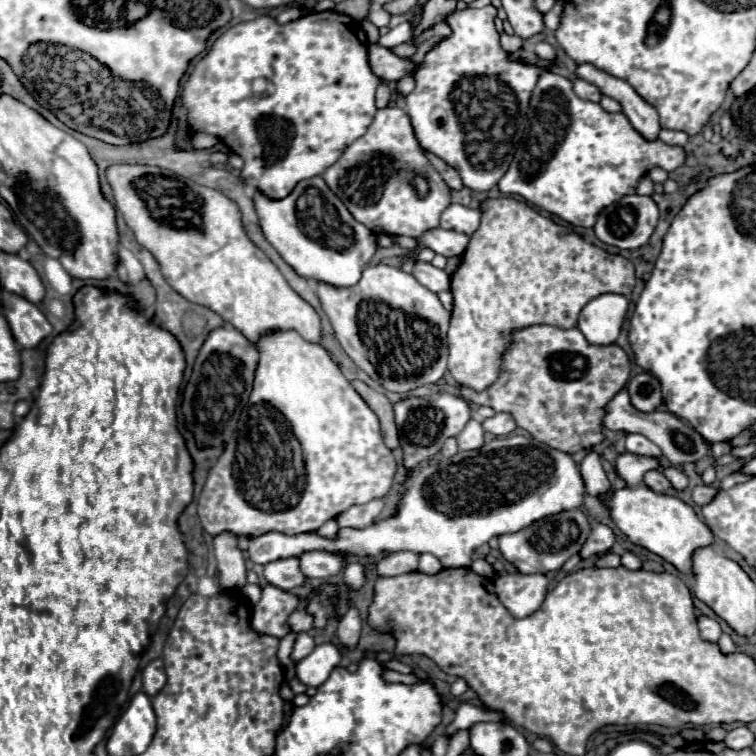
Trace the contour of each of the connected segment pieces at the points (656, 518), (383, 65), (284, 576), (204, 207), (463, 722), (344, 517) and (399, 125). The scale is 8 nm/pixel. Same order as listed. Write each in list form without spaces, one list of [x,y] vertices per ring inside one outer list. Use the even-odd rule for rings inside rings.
[[[647,485],[639,487],[623,487],[613,491],[609,499],[603,501],[613,523],[629,537],[631,543],[649,549],[661,559],[669,561],[677,571],[691,575],[691,555],[695,549],[711,545],[713,533],[709,527],[697,517],[695,509],[673,495],[655,493]]]
[[[369,45],[369,63],[375,75],[379,75],[383,81],[399,81],[407,75],[413,75],[421,63],[415,63],[411,59],[403,59],[395,55],[391,49]]]
[[[287,557],[287,559],[267,563],[263,575],[271,585],[275,585],[279,589],[285,589],[285,591],[305,583],[303,573],[299,571],[299,561],[295,557]]]
[[[113,165],[107,169],[107,181],[113,189],[115,209],[123,213],[135,239],[155,255],[163,277],[179,295],[219,313],[253,345],[257,345],[261,337],[277,331],[297,331],[305,341],[321,341],[321,319],[317,311],[287,285],[281,271],[247,237],[239,207],[221,191],[207,189],[187,177],[147,165]]]
[[[461,703],[461,707],[455,713],[453,723],[445,729],[445,733],[453,735],[455,731],[467,729],[479,721],[503,721],[503,719],[505,719],[505,715],[501,711],[489,711],[489,709],[483,711],[481,707],[475,707],[471,703]]]
[[[373,499],[363,505],[353,505],[351,509],[343,511],[337,517],[339,527],[349,527],[349,529],[367,529],[367,525],[373,525],[381,511],[383,511],[383,499]]]
[[[399,107],[379,109],[367,133],[343,151],[323,179],[351,215],[373,233],[419,237],[439,225],[441,211],[451,203],[451,189],[427,159],[409,115]]]

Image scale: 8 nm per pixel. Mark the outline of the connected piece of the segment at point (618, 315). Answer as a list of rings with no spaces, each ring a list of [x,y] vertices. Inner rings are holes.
[[[599,295],[583,307],[577,327],[591,345],[611,345],[621,333],[625,313],[627,299],[623,295]]]

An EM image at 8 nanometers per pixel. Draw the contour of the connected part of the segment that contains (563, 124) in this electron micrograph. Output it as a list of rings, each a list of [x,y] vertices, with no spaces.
[[[541,71],[533,89],[529,111],[529,127],[511,161],[509,171],[499,181],[499,191],[505,195],[521,195],[527,203],[545,209],[571,225],[593,227],[601,209],[625,195],[633,195],[639,179],[655,165],[673,171],[685,163],[681,147],[665,145],[663,141],[645,141],[623,113],[607,113],[599,103],[583,101],[575,95],[573,83],[553,71]]]

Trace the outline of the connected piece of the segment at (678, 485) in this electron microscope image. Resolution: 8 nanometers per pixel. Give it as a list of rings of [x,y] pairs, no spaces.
[[[659,465],[657,471],[661,471],[671,481],[673,489],[685,489],[687,487],[687,477],[677,467],[663,467],[663,465]]]

